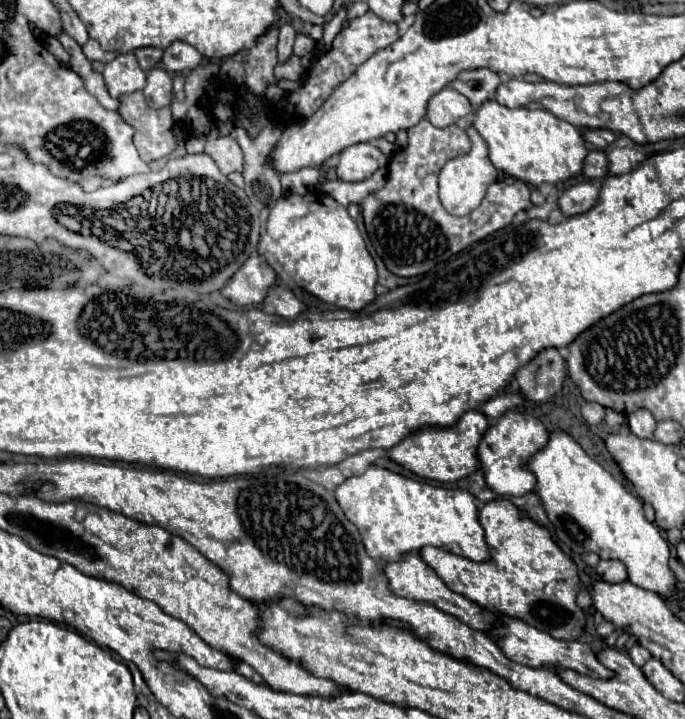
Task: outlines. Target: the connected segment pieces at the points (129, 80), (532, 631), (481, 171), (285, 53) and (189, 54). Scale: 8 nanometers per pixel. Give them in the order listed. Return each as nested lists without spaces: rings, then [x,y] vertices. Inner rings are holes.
[[[119,54],[115,60],[107,62],[103,78],[113,98],[121,98],[125,94],[143,90],[145,86],[145,72],[139,68],[133,54]]]
[[[501,614],[501,618],[507,618],[507,630],[491,630],[491,636],[495,638],[497,646],[503,650],[503,654],[509,660],[531,666],[531,668],[553,668],[553,670],[567,670],[569,668],[569,670],[575,670],[583,676],[601,678],[601,680],[609,680],[609,678],[615,676],[615,672],[611,672],[609,668],[605,668],[597,660],[597,656],[595,656],[595,652],[591,650],[589,644],[583,644],[579,640],[571,640],[571,642],[557,640],[551,634],[541,632],[527,622],[519,622],[517,618],[509,618],[509,616],[503,616],[503,614]]]
[[[467,126],[465,132],[471,140],[471,152],[466,155],[465,159],[449,160],[439,174],[439,198],[445,206],[445,210],[453,216],[467,216],[469,212],[473,212],[479,206],[479,202],[483,200],[487,186],[499,178],[499,172],[495,170],[495,166],[491,166],[491,160],[487,154],[487,142],[483,142],[483,138],[479,136],[479,132],[473,126]],[[445,176],[453,188],[445,188]]]
[[[289,24],[279,26],[279,46],[277,46],[279,64],[283,64],[283,62],[287,62],[291,58],[293,42],[295,42],[295,30]]]
[[[173,42],[169,48],[165,48],[163,52],[163,68],[169,74],[177,74],[177,72],[185,72],[185,70],[193,70],[203,62],[203,56],[185,42]]]

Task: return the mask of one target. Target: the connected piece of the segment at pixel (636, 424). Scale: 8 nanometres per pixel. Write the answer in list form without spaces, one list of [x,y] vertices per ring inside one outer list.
[[[637,410],[627,416],[629,430],[639,438],[653,438],[653,430],[657,426],[653,414],[649,410]]]

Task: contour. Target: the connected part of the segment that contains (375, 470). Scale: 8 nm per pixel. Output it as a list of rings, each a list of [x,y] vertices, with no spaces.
[[[371,464],[363,474],[351,476],[343,484],[339,484],[333,494],[335,494],[335,500],[339,502],[341,510],[345,512],[345,518],[357,526],[361,540],[365,544],[365,550],[373,560],[387,560],[387,562],[399,560],[401,554],[407,554],[411,550],[417,552],[423,546],[437,546],[437,548],[465,556],[475,562],[489,560],[489,548],[485,542],[485,534],[477,520],[479,512],[475,506],[475,498],[467,490],[433,486],[427,482],[421,484],[419,480],[413,480],[413,478],[395,474],[387,468]]]

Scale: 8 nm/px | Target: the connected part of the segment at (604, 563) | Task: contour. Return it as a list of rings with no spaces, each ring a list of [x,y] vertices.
[[[601,560],[595,568],[595,574],[607,582],[623,582],[627,580],[625,566],[619,560]]]

